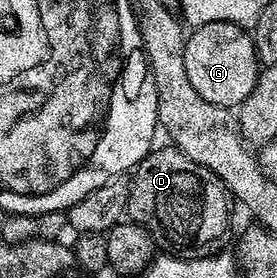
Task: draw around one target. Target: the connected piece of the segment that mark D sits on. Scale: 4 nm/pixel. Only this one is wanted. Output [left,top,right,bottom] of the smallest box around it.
[128,145,229,259]

